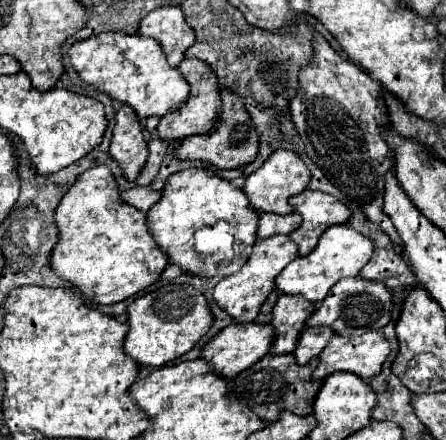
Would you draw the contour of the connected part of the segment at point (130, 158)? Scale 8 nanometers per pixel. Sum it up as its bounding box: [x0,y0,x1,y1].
[110,106,148,182]

